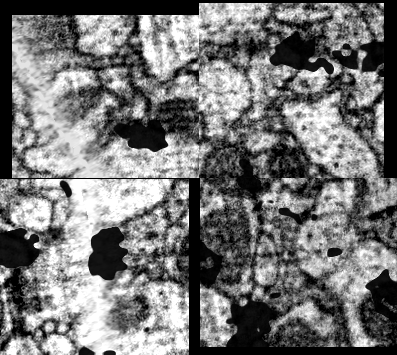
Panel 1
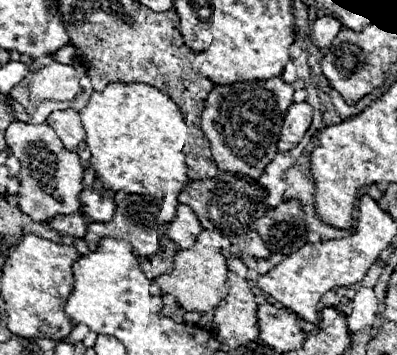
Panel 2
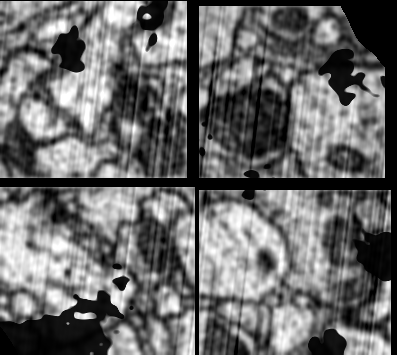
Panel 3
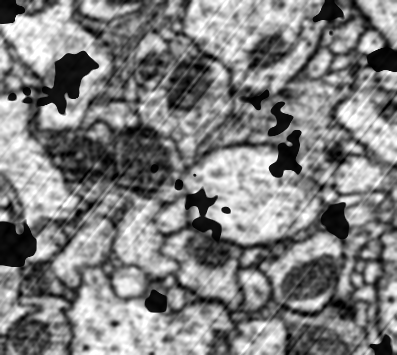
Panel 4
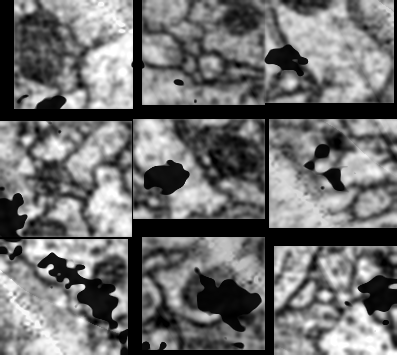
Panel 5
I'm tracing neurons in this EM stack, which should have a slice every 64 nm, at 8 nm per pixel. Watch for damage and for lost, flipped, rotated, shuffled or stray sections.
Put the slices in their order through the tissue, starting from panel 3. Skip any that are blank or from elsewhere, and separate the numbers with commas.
3, 2, 1, 4, 5

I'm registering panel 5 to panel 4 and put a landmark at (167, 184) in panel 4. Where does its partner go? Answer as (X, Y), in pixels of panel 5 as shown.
(68, 73)

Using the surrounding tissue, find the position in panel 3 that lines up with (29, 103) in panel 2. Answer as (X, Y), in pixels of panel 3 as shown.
(277, 350)

